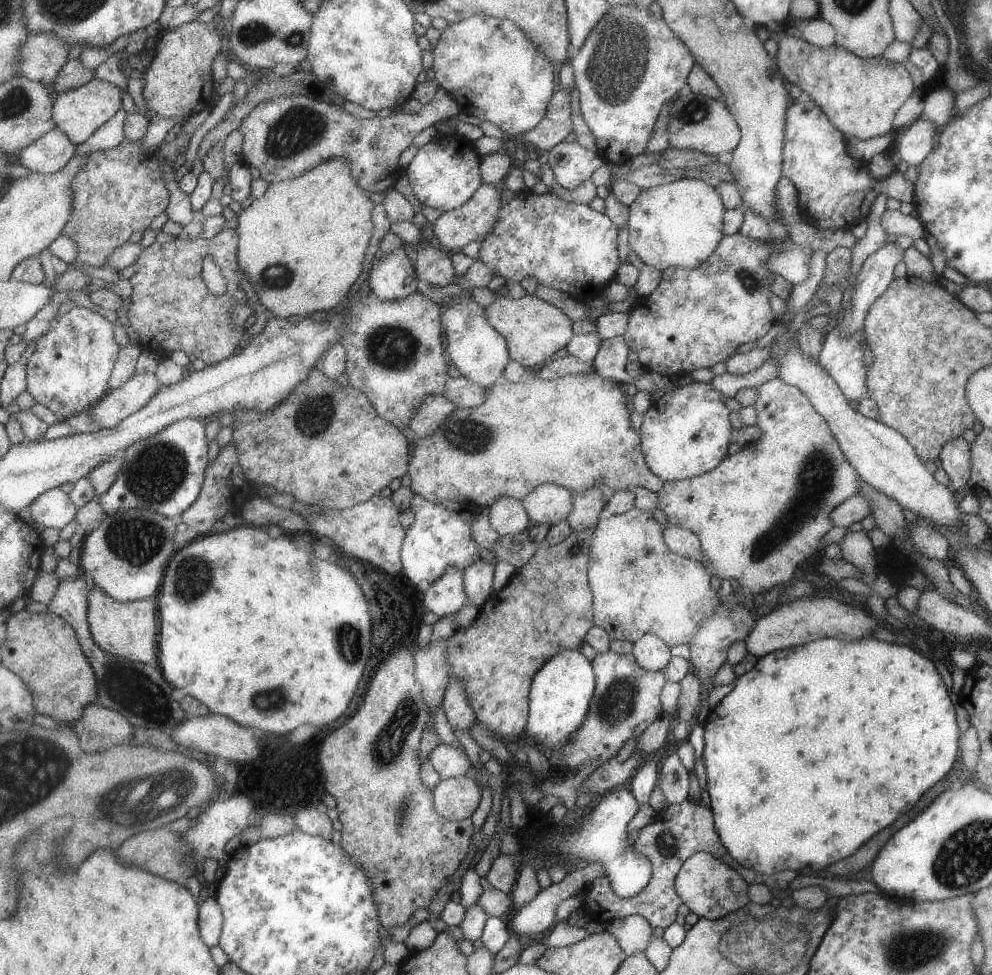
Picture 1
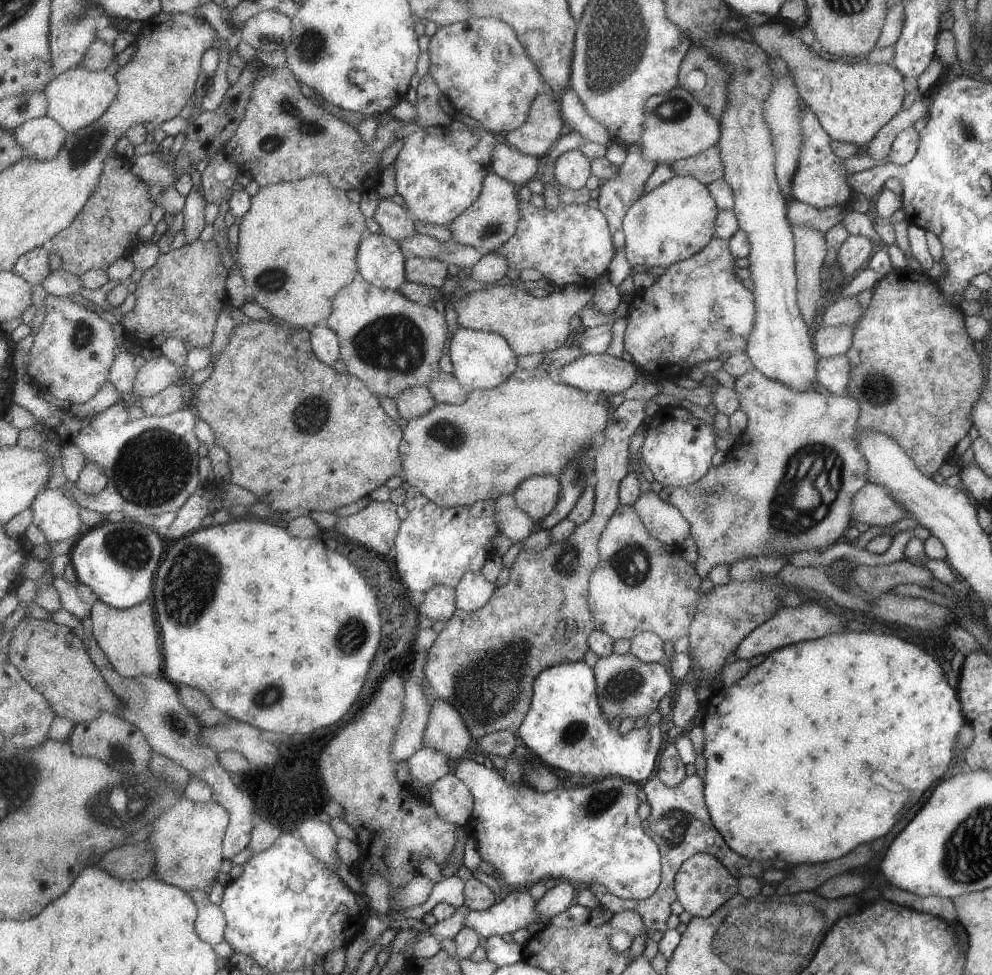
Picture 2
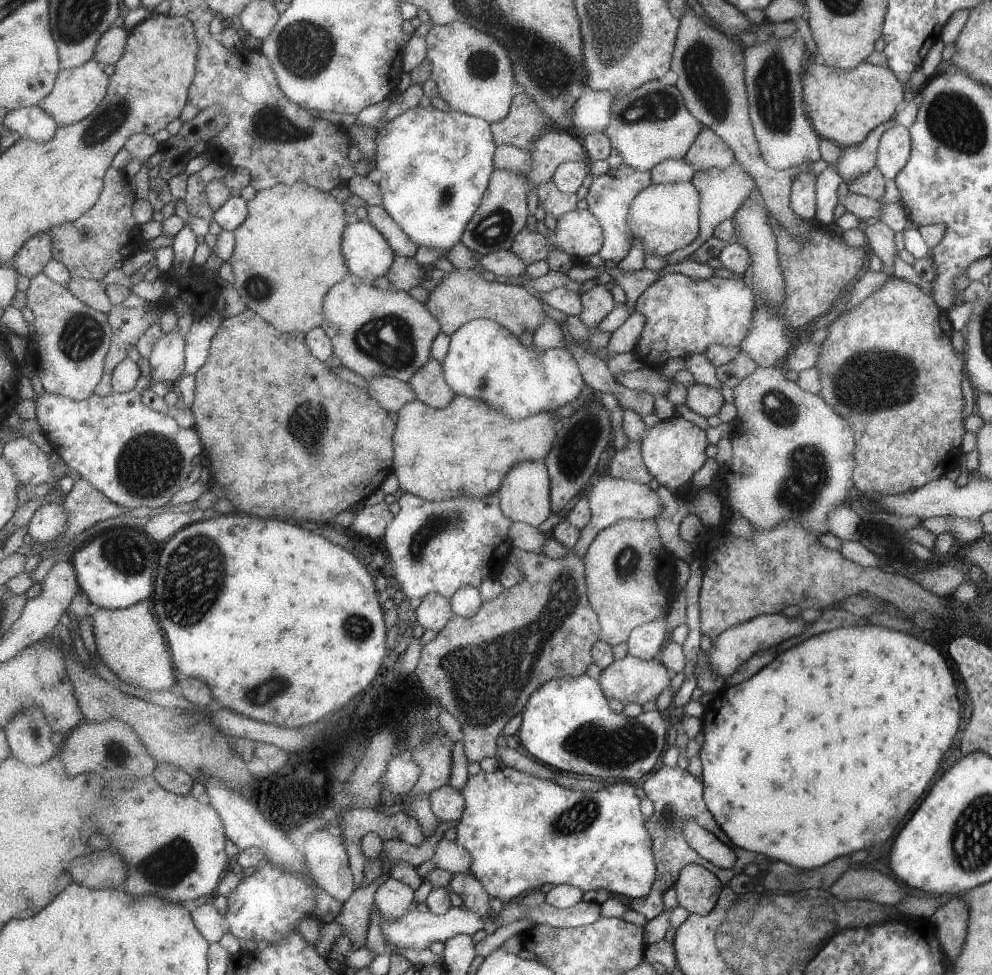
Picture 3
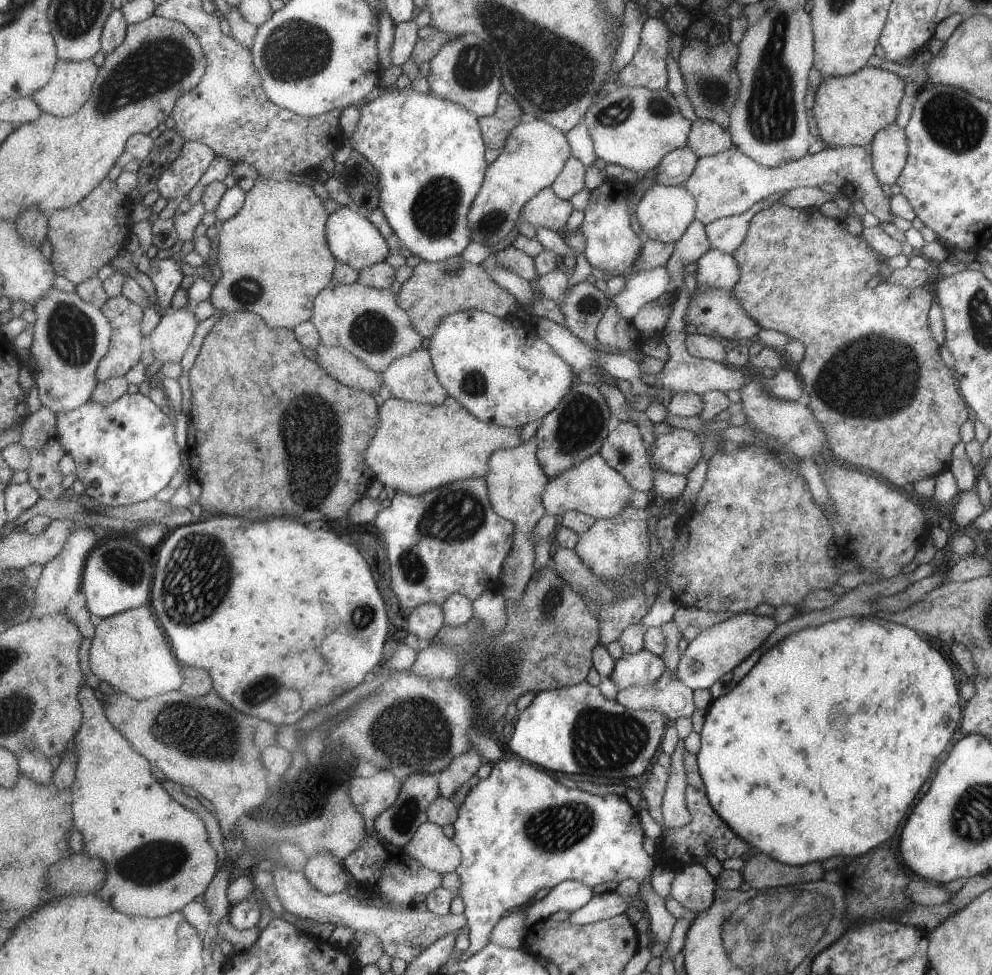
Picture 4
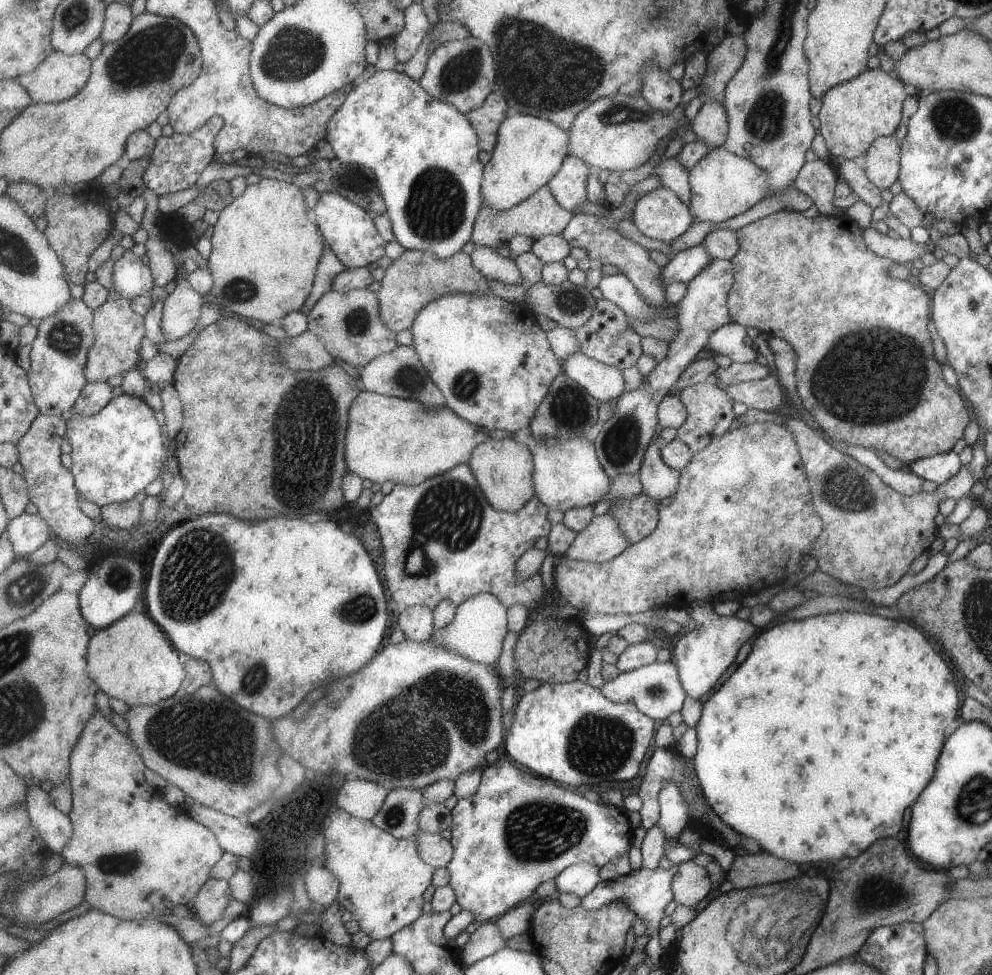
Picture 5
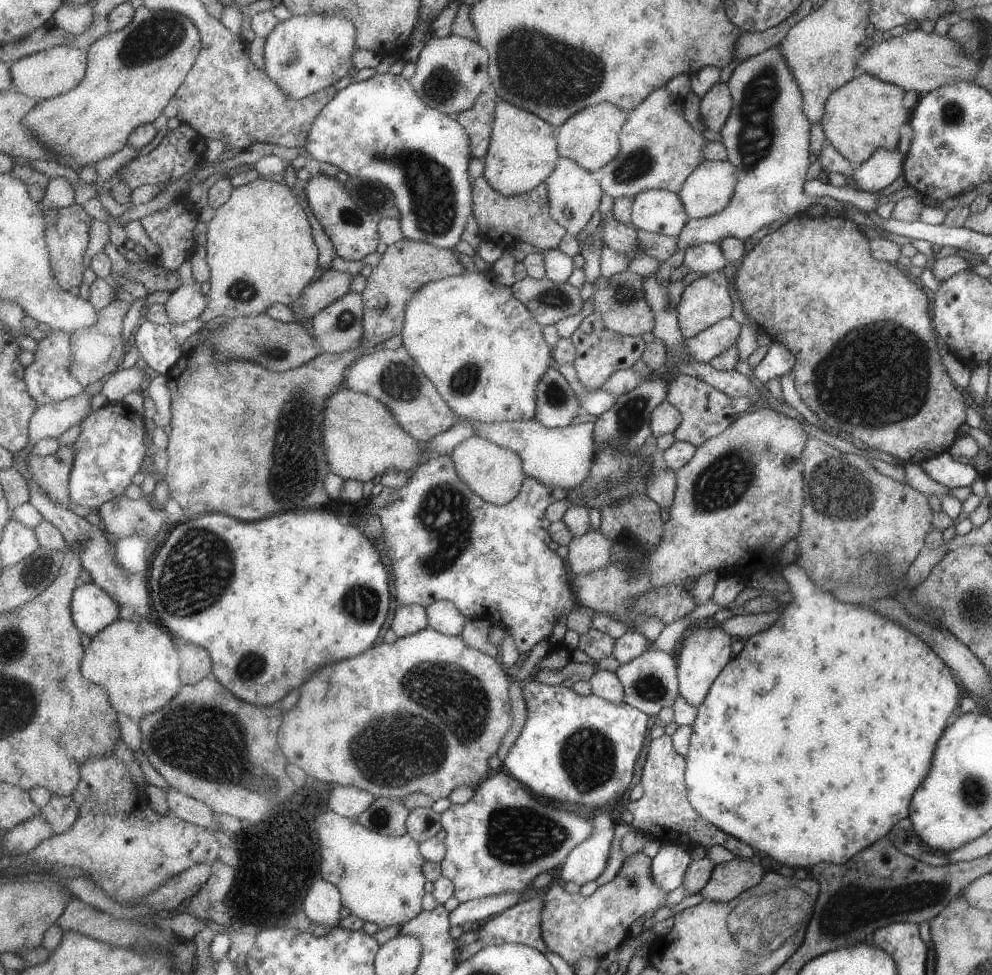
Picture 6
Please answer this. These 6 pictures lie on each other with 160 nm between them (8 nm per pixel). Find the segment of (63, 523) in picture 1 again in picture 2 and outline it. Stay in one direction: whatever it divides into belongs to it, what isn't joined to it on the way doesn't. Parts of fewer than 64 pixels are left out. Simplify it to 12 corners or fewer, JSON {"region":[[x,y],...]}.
{"region":[[46,489],[31,506],[33,525],[49,541],[89,528],[79,505]]}

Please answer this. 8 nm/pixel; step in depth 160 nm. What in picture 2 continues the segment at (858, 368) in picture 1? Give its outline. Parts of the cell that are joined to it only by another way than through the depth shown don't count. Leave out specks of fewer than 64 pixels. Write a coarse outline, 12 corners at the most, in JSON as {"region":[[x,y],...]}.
{"region":[[846,355],[818,357],[816,382],[821,391],[848,394]]}

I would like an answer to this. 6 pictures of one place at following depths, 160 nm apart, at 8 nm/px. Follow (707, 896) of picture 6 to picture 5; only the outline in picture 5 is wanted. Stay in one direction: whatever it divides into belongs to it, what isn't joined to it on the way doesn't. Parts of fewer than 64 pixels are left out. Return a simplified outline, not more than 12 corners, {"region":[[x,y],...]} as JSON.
{"region":[[735,852],[725,878],[733,889],[780,884],[797,864]]}

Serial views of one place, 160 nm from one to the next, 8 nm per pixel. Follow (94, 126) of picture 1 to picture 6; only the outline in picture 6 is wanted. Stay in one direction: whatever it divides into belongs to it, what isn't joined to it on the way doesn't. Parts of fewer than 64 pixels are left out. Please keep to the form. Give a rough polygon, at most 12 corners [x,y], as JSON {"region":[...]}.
{"region":[[55,44],[15,61],[14,89],[44,101],[77,88],[88,53]]}

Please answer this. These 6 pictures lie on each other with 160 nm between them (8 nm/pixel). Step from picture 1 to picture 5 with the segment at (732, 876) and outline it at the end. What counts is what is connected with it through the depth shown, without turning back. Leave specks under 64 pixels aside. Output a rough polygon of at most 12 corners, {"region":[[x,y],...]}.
{"region":[[689,861],[670,883],[674,901],[696,905],[710,891],[706,868]]}

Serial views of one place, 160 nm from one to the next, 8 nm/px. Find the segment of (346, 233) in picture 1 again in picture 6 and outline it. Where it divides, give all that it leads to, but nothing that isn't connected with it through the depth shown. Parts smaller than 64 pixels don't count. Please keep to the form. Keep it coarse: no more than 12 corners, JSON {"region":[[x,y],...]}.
{"region":[[282,181],[234,188],[207,225],[211,316],[291,307],[316,279]]}

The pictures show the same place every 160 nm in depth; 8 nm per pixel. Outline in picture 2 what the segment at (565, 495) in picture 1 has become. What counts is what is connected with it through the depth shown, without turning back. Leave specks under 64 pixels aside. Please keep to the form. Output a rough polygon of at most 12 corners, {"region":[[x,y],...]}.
{"region":[[553,475],[527,477],[511,494],[533,521],[553,512],[562,485]]}

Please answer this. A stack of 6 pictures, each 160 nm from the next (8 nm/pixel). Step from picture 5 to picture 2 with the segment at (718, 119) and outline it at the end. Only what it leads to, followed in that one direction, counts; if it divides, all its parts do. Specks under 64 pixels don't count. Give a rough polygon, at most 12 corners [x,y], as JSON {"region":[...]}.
{"region":[[716,147],[669,166],[704,185],[723,174]]}

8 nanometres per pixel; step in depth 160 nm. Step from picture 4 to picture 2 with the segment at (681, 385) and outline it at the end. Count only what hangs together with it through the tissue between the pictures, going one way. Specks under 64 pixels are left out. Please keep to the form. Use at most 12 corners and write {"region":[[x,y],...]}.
{"region":[[582,353],[553,371],[557,382],[611,397],[639,369],[605,353]]}

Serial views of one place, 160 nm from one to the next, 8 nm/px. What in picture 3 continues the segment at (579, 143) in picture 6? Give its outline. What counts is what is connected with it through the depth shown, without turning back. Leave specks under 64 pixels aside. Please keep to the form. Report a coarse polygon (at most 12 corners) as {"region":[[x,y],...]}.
{"region":[[657,79],[611,102],[603,131],[622,162],[682,159],[703,130]]}

